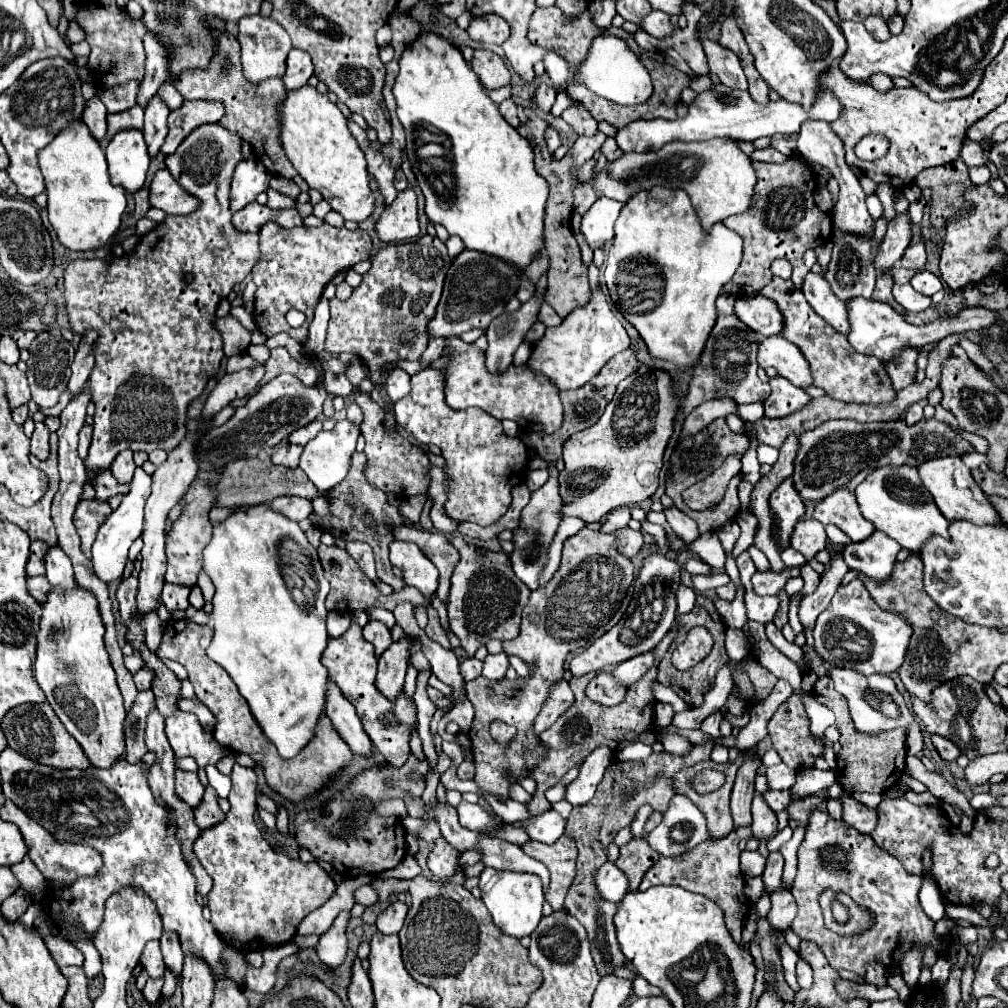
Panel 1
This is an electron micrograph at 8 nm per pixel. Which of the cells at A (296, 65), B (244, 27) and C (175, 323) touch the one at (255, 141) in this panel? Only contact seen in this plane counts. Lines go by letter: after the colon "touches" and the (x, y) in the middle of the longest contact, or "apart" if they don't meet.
A: touches (283, 84)
B: touches (242, 68)
C: touches (231, 131)

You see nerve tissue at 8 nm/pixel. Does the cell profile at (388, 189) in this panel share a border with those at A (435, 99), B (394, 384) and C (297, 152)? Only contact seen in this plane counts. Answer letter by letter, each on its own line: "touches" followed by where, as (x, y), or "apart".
A: touches (396, 107)
B: apart
C: touches (361, 149)

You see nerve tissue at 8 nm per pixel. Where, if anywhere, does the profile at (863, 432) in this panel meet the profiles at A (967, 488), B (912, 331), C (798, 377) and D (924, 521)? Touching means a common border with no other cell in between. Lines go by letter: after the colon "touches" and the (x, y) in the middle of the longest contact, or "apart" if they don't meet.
A: touches (938, 457)
B: apart
C: apart
D: touches (896, 465)

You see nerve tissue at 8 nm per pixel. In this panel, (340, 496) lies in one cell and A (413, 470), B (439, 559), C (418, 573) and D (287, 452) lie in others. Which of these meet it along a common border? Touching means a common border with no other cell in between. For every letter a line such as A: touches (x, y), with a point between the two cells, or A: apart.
A: touches (365, 475)
B: touches (397, 528)
C: touches (388, 554)
D: apart

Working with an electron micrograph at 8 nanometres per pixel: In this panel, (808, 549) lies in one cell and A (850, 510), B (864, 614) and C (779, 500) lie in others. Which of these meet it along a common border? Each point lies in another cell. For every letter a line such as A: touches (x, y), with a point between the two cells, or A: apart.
A: touches (818, 520)
B: apart
C: touches (791, 530)

